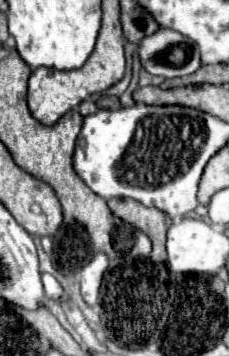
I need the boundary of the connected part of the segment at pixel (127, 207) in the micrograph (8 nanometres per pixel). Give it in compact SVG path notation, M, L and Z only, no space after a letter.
M107 199L107 205L113 215L141 229L151 239L153 243L151 261L165 265L167 263L165 235L171 225L171 219L163 217L159 209L147 209L145 205L139 205L139 201L131 201L131 199Z

